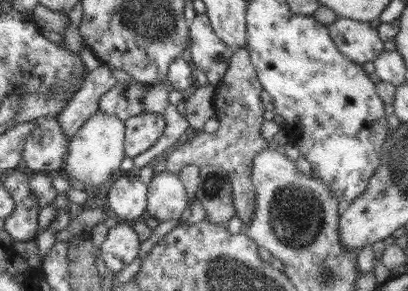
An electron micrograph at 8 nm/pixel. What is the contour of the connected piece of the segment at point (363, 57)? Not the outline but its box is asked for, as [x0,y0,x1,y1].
[330,18,384,65]

